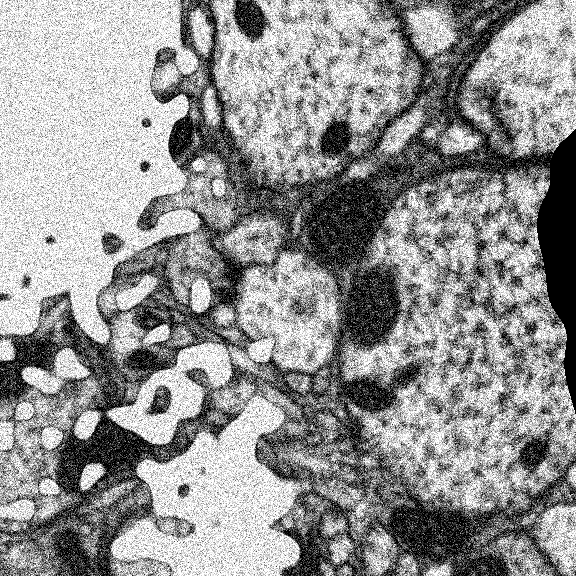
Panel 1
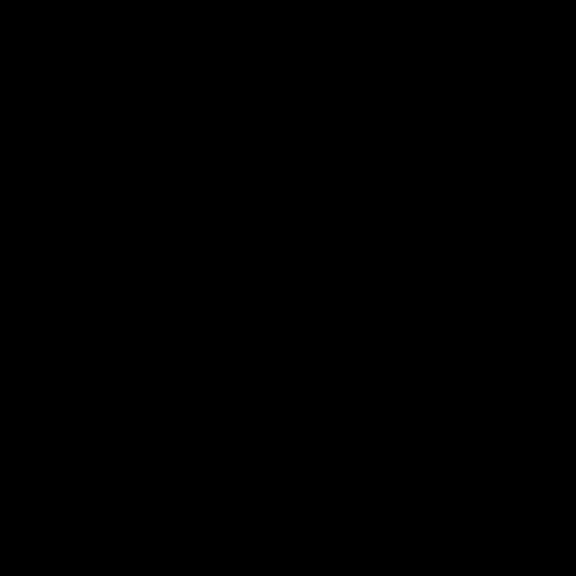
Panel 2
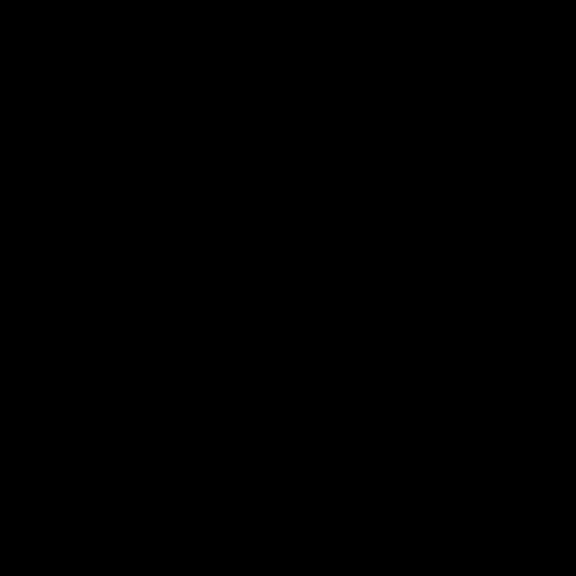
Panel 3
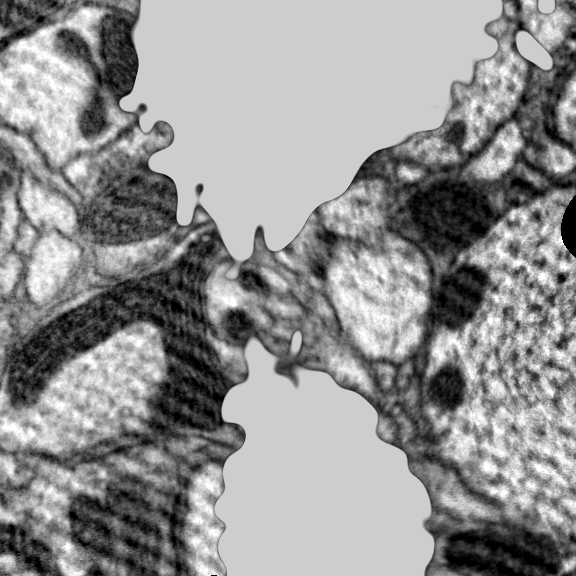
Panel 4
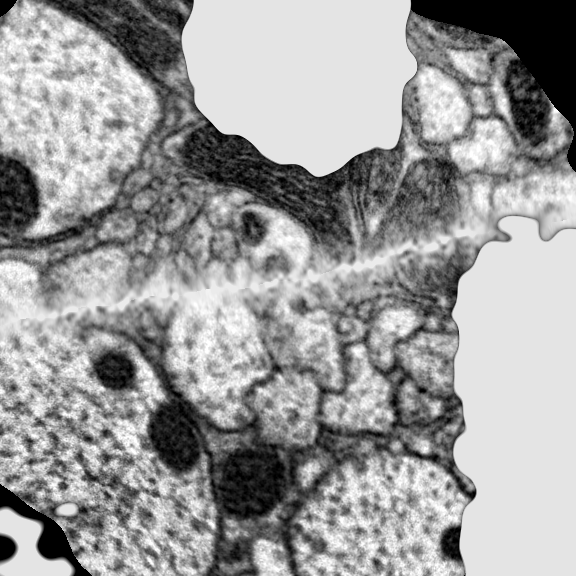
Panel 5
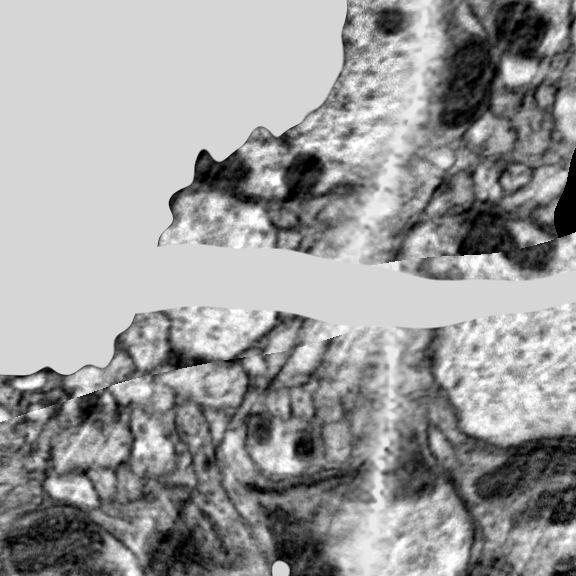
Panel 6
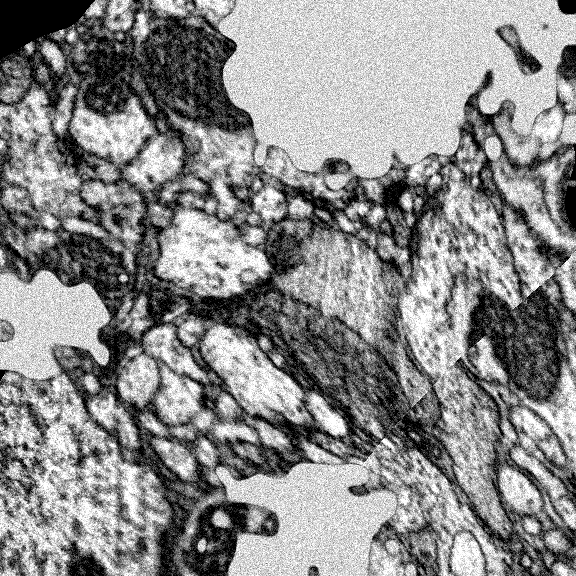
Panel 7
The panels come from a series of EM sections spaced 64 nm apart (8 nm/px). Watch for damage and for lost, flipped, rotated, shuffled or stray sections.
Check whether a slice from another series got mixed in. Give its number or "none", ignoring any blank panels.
7

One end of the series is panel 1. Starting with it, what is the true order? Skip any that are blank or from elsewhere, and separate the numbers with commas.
1, 6, 4, 5

